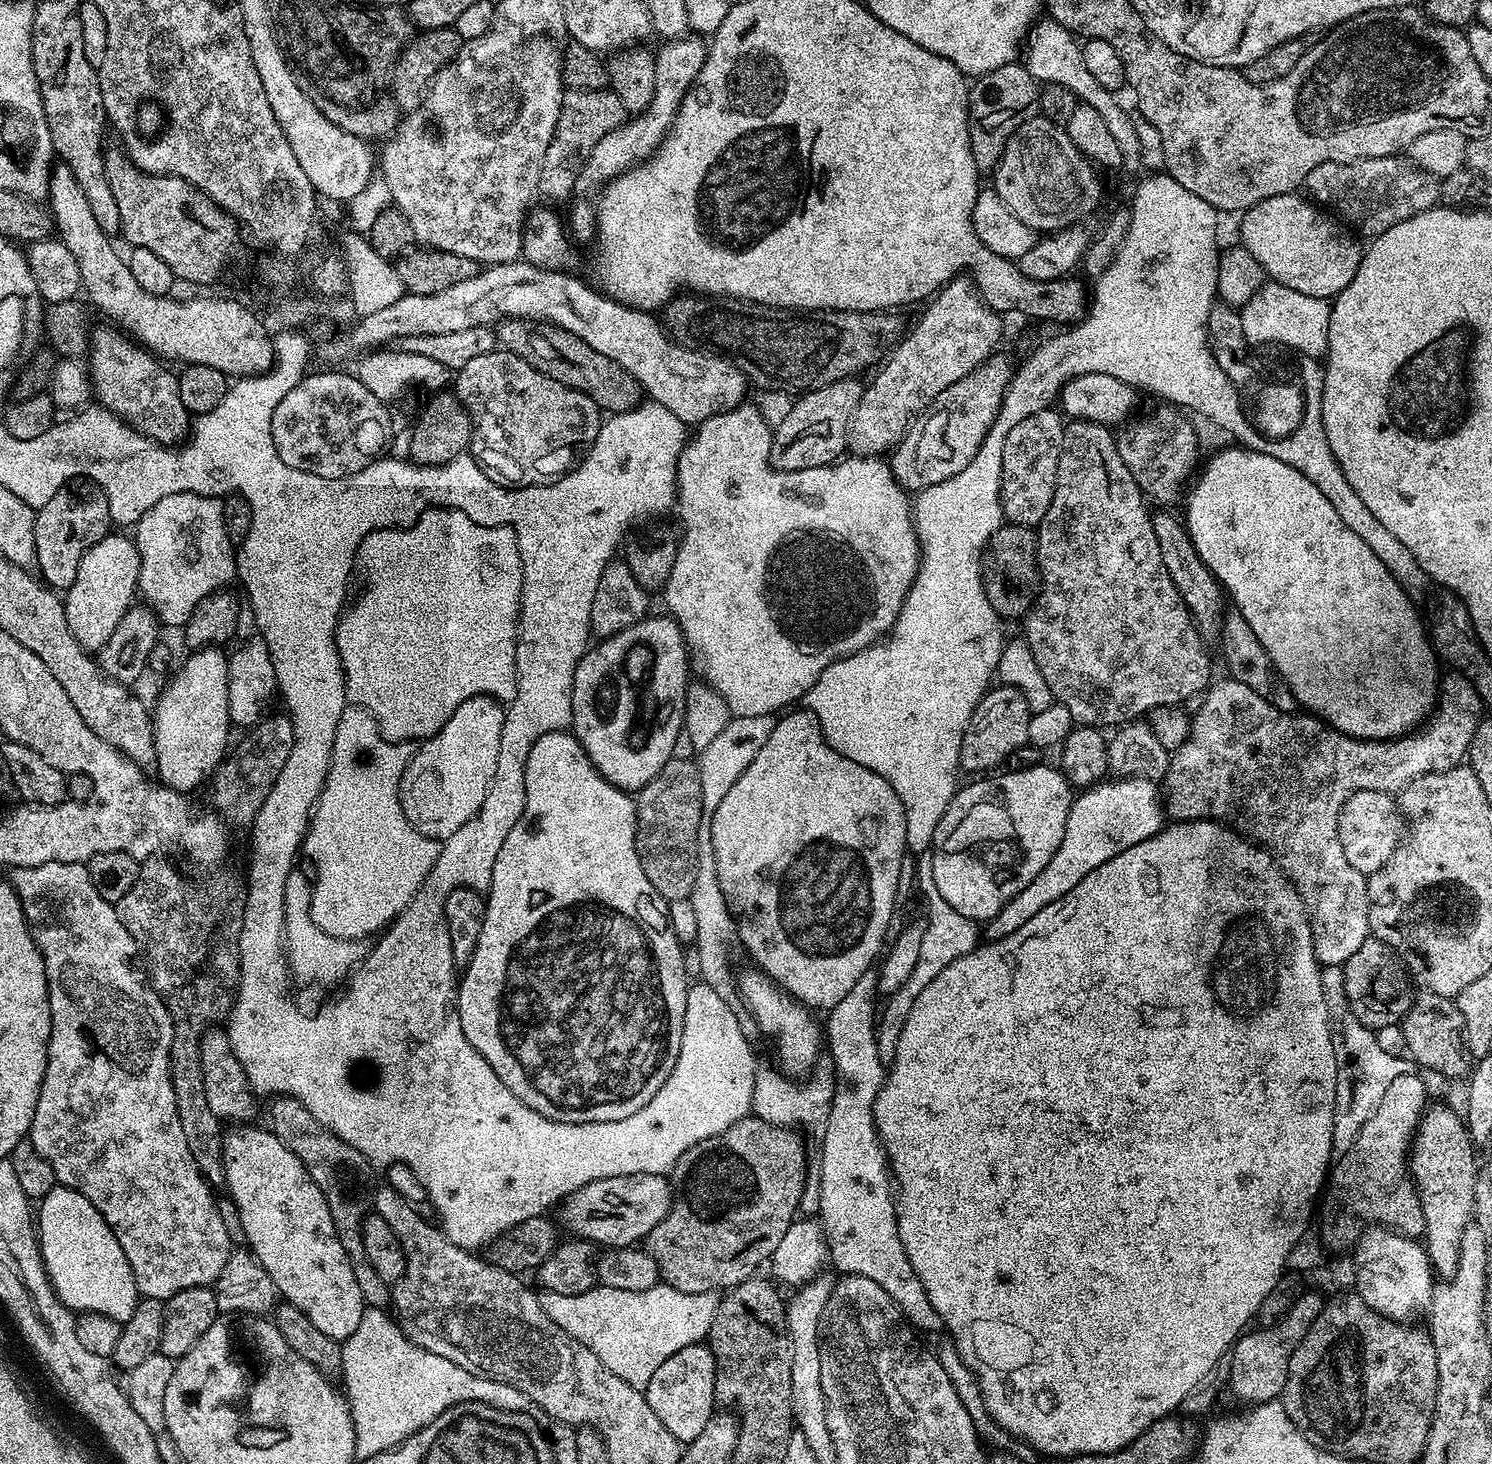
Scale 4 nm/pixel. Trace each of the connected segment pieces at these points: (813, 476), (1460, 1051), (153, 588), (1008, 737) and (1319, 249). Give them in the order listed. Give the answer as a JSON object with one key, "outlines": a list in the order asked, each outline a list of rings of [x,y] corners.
{"outlines":[[[[745,402],[745,403],[743,403],[743,404],[739,404],[739,406],[737,406],[737,407],[736,407],[736,408],[732,408],[732,409],[731,409],[731,410],[729,410],[729,411],[728,411],[728,412],[723,412],[723,413],[722,413],[722,414],[718,414],[718,415],[717,415],[717,416],[712,416],[712,417],[710,417],[710,418],[709,418],[709,420],[704,420],[704,421],[702,421],[702,422],[701,422],[701,423],[700,423],[700,425],[698,425],[698,427],[697,427],[697,428],[696,428],[696,429],[695,429],[695,431],[693,431],[693,432],[696,432],[696,433],[694,433],[694,434],[693,434],[693,436],[692,436],[692,433],[691,433],[691,436],[690,436],[690,439],[689,439],[689,440],[688,440],[688,441],[687,441],[687,443],[685,443],[685,445],[684,445],[684,449],[683,449],[683,450],[682,450],[682,454],[681,454],[681,455],[680,455],[680,461],[679,461],[679,462],[678,462],[678,463],[676,463],[676,502],[675,502],[675,507],[676,507],[676,508],[677,508],[677,509],[678,509],[678,512],[679,512],[679,508],[680,508],[680,516],[681,516],[681,518],[682,518],[682,519],[684,519],[684,533],[683,533],[683,532],[682,532],[682,531],[681,531],[681,532],[680,532],[680,533],[679,533],[679,536],[678,536],[678,547],[677,547],[677,549],[676,549],[676,557],[675,557],[675,558],[674,558],[674,570],[670,570],[670,578],[669,578],[669,579],[668,579],[668,581],[667,581],[667,582],[666,582],[666,586],[665,586],[665,587],[664,587],[664,589],[662,589],[662,597],[663,597],[663,596],[664,596],[664,604],[665,604],[665,606],[666,606],[666,607],[668,607],[668,608],[669,608],[669,609],[668,609],[668,608],[665,608],[665,609],[667,609],[667,611],[668,611],[668,612],[669,612],[669,613],[671,613],[671,615],[672,615],[672,616],[673,616],[673,617],[674,617],[674,619],[676,619],[676,621],[678,621],[678,622],[679,622],[679,624],[680,624],[680,629],[682,629],[682,631],[683,631],[683,632],[684,632],[684,638],[685,638],[685,641],[687,641],[687,643],[688,643],[688,644],[689,644],[689,645],[690,645],[690,648],[691,648],[691,651],[692,651],[692,652],[693,652],[693,653],[694,653],[694,656],[695,656],[695,659],[696,659],[696,656],[697,656],[697,658],[698,658],[698,659],[700,659],[700,668],[701,668],[701,670],[702,670],[702,671],[704,671],[704,672],[705,672],[705,674],[706,674],[706,675],[708,675],[708,677],[706,677],[706,680],[707,680],[707,683],[708,683],[708,684],[709,684],[709,685],[710,685],[710,687],[712,687],[712,689],[714,689],[714,691],[716,691],[716,692],[717,692],[717,694],[718,694],[718,695],[719,695],[719,696],[720,696],[720,697],[721,697],[721,698],[723,698],[723,700],[724,700],[724,701],[725,701],[725,702],[726,702],[726,706],[727,706],[727,707],[728,707],[728,711],[729,711],[729,713],[731,713],[731,715],[732,715],[732,716],[745,716],[745,717],[746,717],[746,718],[754,718],[754,717],[755,717],[755,716],[757,716],[757,715],[758,715],[758,714],[766,714],[766,715],[767,715],[767,716],[770,716],[770,715],[773,715],[773,714],[776,714],[776,713],[779,713],[779,712],[780,712],[780,711],[781,711],[781,710],[784,710],[784,709],[787,709],[787,708],[788,708],[788,707],[789,707],[789,706],[792,706],[792,705],[788,705],[788,706],[787,706],[787,704],[792,704],[792,703],[794,703],[794,702],[795,702],[795,700],[796,700],[796,703],[797,703],[797,702],[800,702],[800,701],[803,701],[803,698],[804,698],[804,696],[805,696],[805,695],[806,695],[806,693],[808,693],[808,691],[809,691],[809,690],[810,690],[810,686],[814,686],[814,682],[818,682],[818,678],[819,678],[819,677],[820,677],[820,675],[821,675],[821,674],[822,674],[822,670],[826,670],[826,666],[830,666],[830,665],[831,665],[831,664],[832,664],[832,663],[834,663],[834,662],[835,662],[835,660],[841,660],[841,659],[842,659],[842,658],[846,658],[846,657],[847,657],[847,656],[849,656],[849,655],[850,655],[850,654],[854,654],[854,653],[855,653],[855,652],[860,652],[860,651],[861,651],[861,650],[862,650],[862,649],[864,649],[864,648],[868,648],[868,647],[869,647],[869,646],[870,646],[870,645],[872,645],[872,644],[875,644],[875,643],[876,643],[876,641],[878,641],[878,640],[883,640],[883,639],[885,639],[885,637],[887,637],[887,635],[888,635],[888,633],[889,633],[889,632],[891,632],[891,631],[892,631],[892,628],[893,628],[893,627],[894,627],[894,626],[895,626],[895,625],[896,625],[896,619],[897,619],[897,618],[898,618],[898,616],[899,616],[899,614],[900,614],[900,611],[901,611],[901,610],[902,610],[902,606],[903,606],[903,605],[904,605],[904,599],[905,599],[905,598],[906,598],[906,594],[907,594],[907,593],[908,593],[908,591],[909,591],[909,590],[910,590],[910,586],[911,586],[911,585],[912,585],[912,583],[913,583],[913,582],[914,582],[914,578],[915,578],[915,577],[916,577],[916,571],[918,571],[918,570],[919,570],[919,569],[920,569],[920,543],[919,543],[919,542],[918,542],[918,541],[917,541],[917,540],[916,540],[916,525],[915,525],[915,523],[914,523],[914,512],[913,512],[913,509],[912,509],[912,508],[911,508],[911,507],[910,507],[910,496],[909,496],[909,493],[907,493],[907,492],[905,492],[905,491],[904,491],[904,489],[903,489],[903,488],[901,488],[901,487],[900,487],[900,485],[899,485],[899,484],[897,484],[897,482],[896,482],[896,480],[895,480],[895,479],[894,479],[894,477],[893,477],[893,476],[892,476],[892,470],[891,470],[891,467],[890,467],[890,464],[889,464],[889,461],[888,461],[888,460],[887,460],[887,459],[884,459],[884,458],[875,458],[875,457],[868,457],[868,456],[858,456],[858,455],[855,455],[855,454],[852,454],[852,455],[849,455],[849,456],[848,456],[848,457],[847,457],[847,458],[844,458],[844,459],[841,459],[841,460],[840,460],[840,461],[839,461],[839,462],[837,462],[837,463],[835,463],[835,464],[829,464],[829,465],[828,465],[828,467],[827,467],[827,468],[811,468],[811,469],[810,469],[810,470],[798,470],[798,471],[797,471],[797,472],[781,472],[781,471],[779,471],[779,470],[777,470],[777,469],[775,469],[775,468],[773,468],[773,466],[772,466],[772,433],[773,433],[773,429],[772,429],[772,428],[771,428],[771,427],[770,427],[770,424],[769,424],[769,428],[768,428],[768,424],[767,424],[767,422],[766,422],[766,421],[764,421],[764,416],[763,416],[763,414],[762,414],[762,413],[760,413],[760,412],[759,412],[759,410],[758,410],[758,409],[756,409],[756,408],[755,408],[755,406],[754,406],[754,405],[752,405],[752,404],[751,404],[751,402]]],[[[1419,991],[1400,1025],[1406,1037],[1407,1053],[1414,1062],[1416,1060],[1420,1065],[1450,1078],[1466,1076],[1471,1071],[1472,1062],[1464,1035],[1465,1019],[1451,997]]],[[[183,492],[158,498],[134,525],[134,539],[140,555],[139,595],[165,629],[183,629],[198,602],[237,579],[237,549],[226,534],[224,506],[217,497]]],[[[996,686],[985,692],[983,698],[978,702],[978,706],[966,726],[966,734],[962,738],[961,769],[965,773],[967,771],[976,772],[972,774],[988,774],[999,769],[1001,767],[999,764],[1007,756],[1014,755],[1020,747],[1028,744],[1031,717],[1030,706],[1018,690],[1007,686]]],[[[1287,192],[1274,198],[1266,198],[1258,202],[1258,206],[1249,208],[1239,217],[1239,220],[1239,243],[1246,250],[1250,250],[1254,258],[1258,258],[1264,275],[1269,281],[1290,286],[1290,290],[1298,290],[1298,294],[1310,294],[1310,298],[1331,301],[1342,290],[1346,290],[1346,286],[1354,282],[1354,274],[1358,274],[1362,255],[1361,245],[1356,245],[1351,240],[1353,237],[1327,211],[1321,210],[1311,199],[1303,195]]]]}

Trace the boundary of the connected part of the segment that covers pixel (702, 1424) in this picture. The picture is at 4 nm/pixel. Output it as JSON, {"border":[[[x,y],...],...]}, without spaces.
{"border":[[[707,1343],[691,1344],[678,1350],[678,1354],[670,1354],[670,1358],[666,1358],[666,1362],[654,1370],[654,1378],[650,1378],[643,1393],[650,1402],[650,1410],[654,1410],[654,1415],[658,1417],[658,1422],[662,1422],[662,1426],[666,1426],[674,1438],[682,1442],[698,1438],[718,1408],[716,1363]]]}

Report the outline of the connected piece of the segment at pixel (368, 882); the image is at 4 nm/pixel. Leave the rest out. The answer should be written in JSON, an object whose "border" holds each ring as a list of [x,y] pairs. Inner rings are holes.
{"border":[[[346,706],[342,710],[342,718],[338,720],[338,730],[334,736],[334,750],[332,751],[332,761],[326,774],[326,782],[320,791],[320,797],[316,800],[316,807],[312,810],[312,819],[308,822],[308,832],[304,835],[302,845],[303,855],[308,855],[308,860],[312,863],[312,868],[316,871],[316,878],[311,881],[312,901],[310,902],[310,917],[314,920],[314,926],[334,938],[343,940],[364,940],[368,936],[375,937],[383,933],[388,925],[399,916],[400,912],[414,898],[416,891],[422,886],[422,882],[430,874],[434,862],[438,862],[441,841],[432,840],[426,834],[422,834],[406,818],[406,814],[400,805],[400,779],[406,770],[406,766],[412,760],[412,755],[416,752],[417,745],[412,742],[397,742],[387,740],[380,733],[380,727],[376,725],[376,720],[367,712],[365,708],[359,706]]]}

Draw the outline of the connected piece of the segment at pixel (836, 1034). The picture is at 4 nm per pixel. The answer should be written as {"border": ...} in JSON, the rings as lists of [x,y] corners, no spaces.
{"border":[[[920,918],[913,924],[908,924],[896,936],[896,941],[889,943],[886,953],[879,961],[880,973],[875,976],[875,971],[870,970],[854,982],[854,987],[842,997],[838,1006],[827,1009],[828,1024],[826,1020],[826,1052],[830,1057],[830,1063],[836,1073],[836,1089],[830,1106],[830,1118],[824,1124],[822,1139],[824,1145],[820,1148],[820,1224],[814,1222],[793,1221],[793,1224],[783,1235],[778,1244],[778,1249],[772,1255],[770,1261],[771,1275],[781,1284],[800,1288],[819,1275],[819,1272],[828,1256],[832,1264],[837,1268],[837,1273],[846,1276],[861,1276],[868,1278],[870,1282],[876,1282],[890,1294],[890,1298],[896,1303],[901,1317],[907,1320],[913,1329],[924,1332],[945,1331],[944,1319],[934,1310],[918,1274],[910,1266],[910,1258],[902,1246],[902,1238],[898,1234],[898,1222],[896,1221],[896,1201],[894,1199],[894,1181],[890,1175],[888,1157],[884,1154],[884,1145],[880,1142],[880,1136],[876,1133],[874,1122],[874,1102],[884,1085],[886,1066],[878,1058],[878,1042],[876,1041],[876,1025],[878,1023],[878,1004],[876,1008],[876,984],[884,991],[891,994],[898,991],[913,972],[918,963],[918,949],[922,947],[922,934],[926,934],[927,919]]]}

